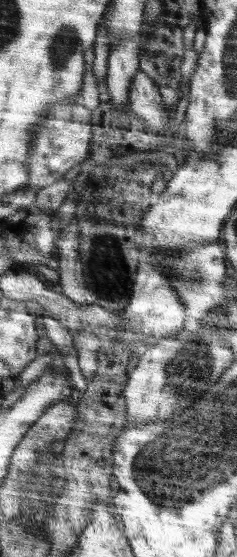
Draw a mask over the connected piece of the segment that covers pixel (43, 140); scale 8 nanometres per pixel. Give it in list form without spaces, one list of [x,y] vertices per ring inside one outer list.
[[[75,102],[51,109],[34,134],[34,147],[30,152],[29,186],[44,188],[57,184],[69,170],[89,158],[92,137],[92,113],[84,105]]]

